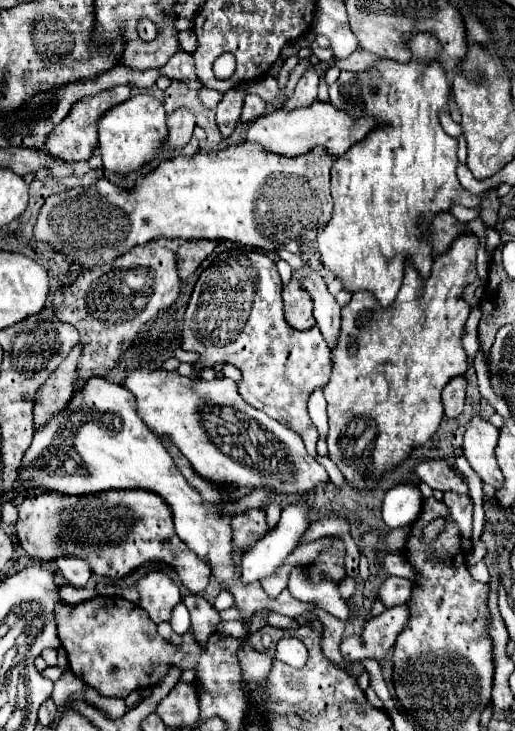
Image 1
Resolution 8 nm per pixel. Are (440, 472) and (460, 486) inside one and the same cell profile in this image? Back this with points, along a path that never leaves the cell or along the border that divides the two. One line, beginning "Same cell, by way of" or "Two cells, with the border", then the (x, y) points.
Same cell, by way of (447, 483)

